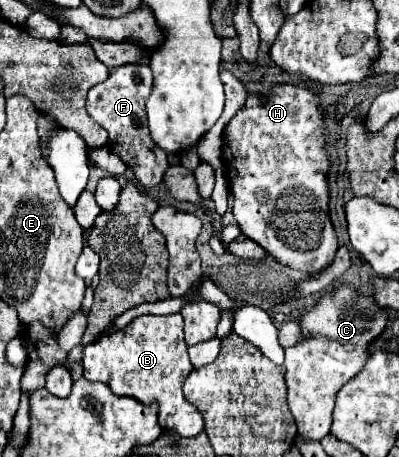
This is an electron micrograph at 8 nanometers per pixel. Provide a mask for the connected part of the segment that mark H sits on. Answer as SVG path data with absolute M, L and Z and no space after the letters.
M291 83L273 85L269 93L261 93L261 91L249 93L247 101L245 101L245 107L229 121L229 125L223 131L223 167L225 167L225 175L227 175L227 183L229 183L229 193L233 195L233 215L235 215L237 225L241 227L241 231L249 239L257 241L273 259L277 259L279 263L289 265L293 269L305 271L305 273L317 273L317 271L323 271L325 267L329 267L333 257L335 257L335 253L337 253L337 247L339 247L333 223L329 219L329 181L327 181L327 177L329 177L331 157L329 157L329 153L325 149L327 137L329 137L329 133L323 129L321 99L313 91L297 87L297 85L291 85Z

